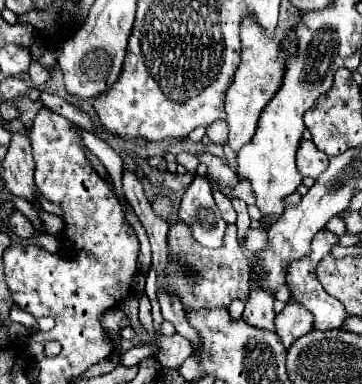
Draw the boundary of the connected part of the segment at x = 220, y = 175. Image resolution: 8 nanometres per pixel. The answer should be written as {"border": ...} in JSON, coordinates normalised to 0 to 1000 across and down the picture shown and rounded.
{"border":[[[555,393],[555,398],[544,398],[544,409],[550,409],[550,419],[572,435],[583,471],[588,471],[594,482],[605,482],[610,492],[622,492],[622,487],[638,487],[638,492],[644,492],[644,487],[660,477],[655,451],[638,445],[610,409],[599,409],[599,404],[577,398],[577,393]]]}

